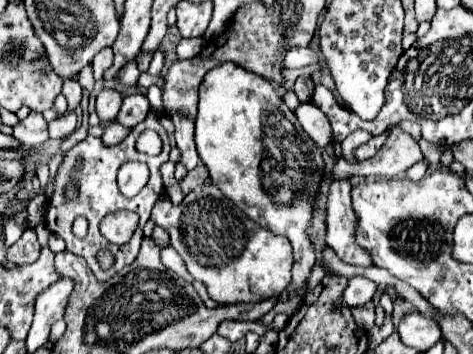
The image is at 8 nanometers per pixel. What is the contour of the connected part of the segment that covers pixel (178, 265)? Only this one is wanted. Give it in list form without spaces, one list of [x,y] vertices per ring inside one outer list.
[[[166,247],[166,249],[162,251],[162,263],[164,263],[166,269],[174,271],[178,277],[182,277],[184,281],[192,283],[192,275],[190,275],[188,269],[184,267],[184,261],[180,259],[180,255],[176,255],[176,251],[172,251],[172,247]]]

